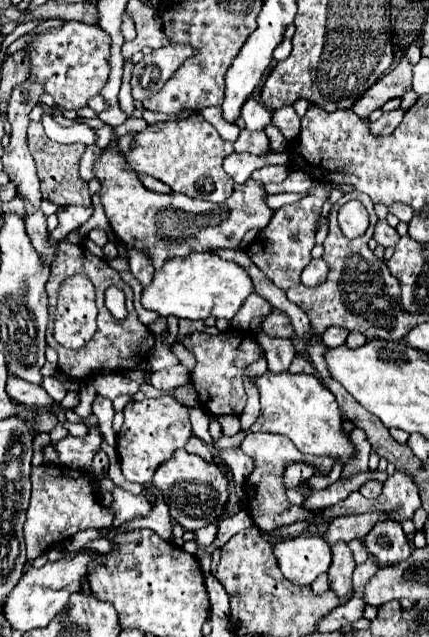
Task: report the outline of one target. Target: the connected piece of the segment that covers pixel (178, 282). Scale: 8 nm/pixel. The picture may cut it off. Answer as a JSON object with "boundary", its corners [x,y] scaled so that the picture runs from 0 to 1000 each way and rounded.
{"boundary":[[[443,397],[434,403],[396,403],[382,419],[359,425],[350,447],[331,454],[326,476],[345,488],[364,488],[373,498],[410,501],[541,501],[564,482],[569,469],[587,460],[587,441],[559,416],[499,403],[499,397]]]}

